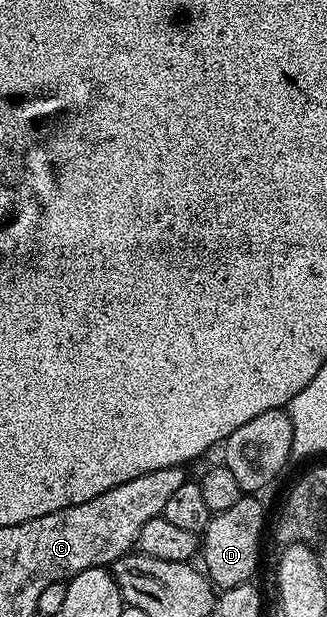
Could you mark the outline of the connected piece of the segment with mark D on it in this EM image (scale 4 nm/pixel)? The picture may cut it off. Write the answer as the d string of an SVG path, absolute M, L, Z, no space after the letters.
M242 494L235 506L222 512L214 512L210 515L209 524L205 527L199 540L199 556L205 559L203 571L218 589L224 590L231 586L250 583L257 572L257 563L261 560L261 535L265 532L265 508L257 501L253 494Z

